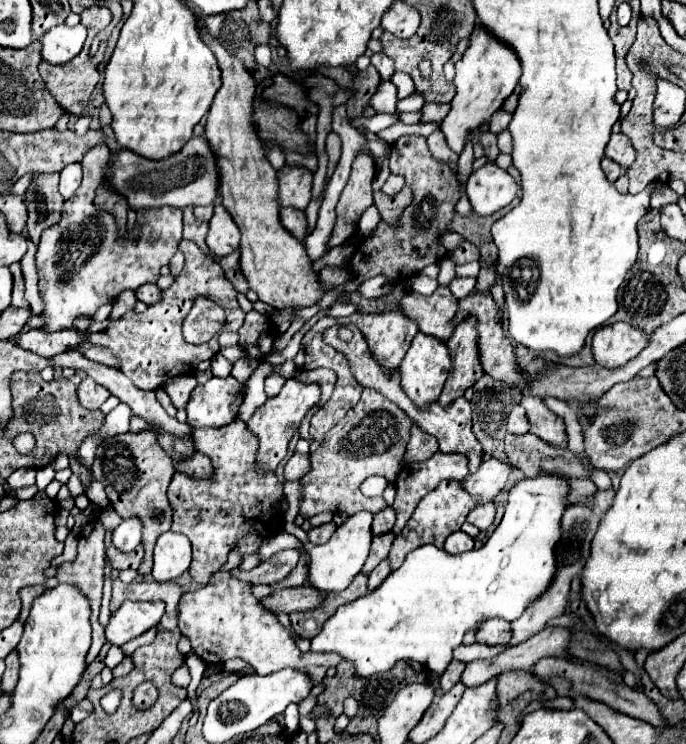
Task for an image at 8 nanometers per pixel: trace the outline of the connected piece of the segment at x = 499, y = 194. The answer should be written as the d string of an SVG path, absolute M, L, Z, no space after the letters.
M485 164L467 180L467 198L479 216L491 216L517 196L519 184L497 164Z

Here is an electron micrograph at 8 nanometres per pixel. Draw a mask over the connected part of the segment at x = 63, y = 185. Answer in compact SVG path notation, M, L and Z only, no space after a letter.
M79 162L67 164L61 170L61 182L59 182L59 192L63 194L63 198L67 200L69 196L73 196L73 192L79 188L81 184L81 176L83 176L83 168Z

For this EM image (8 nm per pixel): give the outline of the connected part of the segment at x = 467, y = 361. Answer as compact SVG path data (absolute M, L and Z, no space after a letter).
M467 316L463 322L457 324L455 334L447 342L449 350L451 350L453 368L449 370L449 378L447 378L445 388L439 396L441 404L447 406L457 396L463 396L463 392L483 376L477 338L479 338L477 318Z

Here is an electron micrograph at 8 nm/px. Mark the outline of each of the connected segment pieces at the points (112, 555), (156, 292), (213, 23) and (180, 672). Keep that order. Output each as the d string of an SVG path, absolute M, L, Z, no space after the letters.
M139 544L133 552L121 552L114 546L110 546L106 550L107 558L115 568L115 570L125 570L125 568L133 568L137 570L141 566L141 560L143 560L143 544Z
M143 284L141 288L137 288L135 294L137 294L137 298L139 298L141 302L145 302L145 304L155 304L155 302L161 300L163 290L161 290L157 284Z
M247 4L241 10L223 12L217 16L207 16L205 28L209 36L233 52L249 72L253 72L255 66L255 48L259 44L269 44L273 34L271 24L261 22L257 4Z
M183 664L183 666L179 666L179 668L173 672L173 684L181 686L181 688L187 688L189 682L191 682L191 674L189 674L187 664Z

